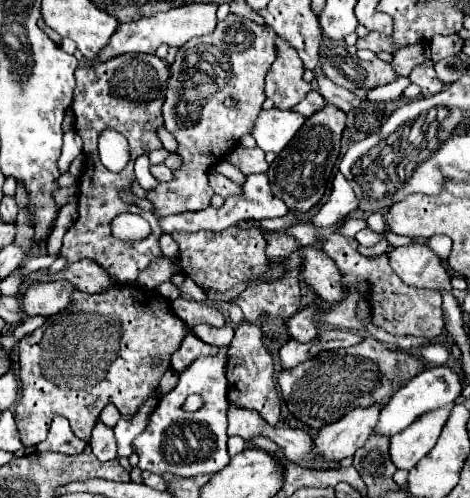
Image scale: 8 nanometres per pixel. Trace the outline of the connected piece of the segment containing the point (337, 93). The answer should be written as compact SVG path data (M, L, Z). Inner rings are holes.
M322 73L316 75L316 83L318 83L318 91L320 91L320 95L326 99L326 103L338 107L340 111L346 113L346 111L354 109L356 105L360 105L360 101L352 95L352 91L334 85L334 83L328 81Z

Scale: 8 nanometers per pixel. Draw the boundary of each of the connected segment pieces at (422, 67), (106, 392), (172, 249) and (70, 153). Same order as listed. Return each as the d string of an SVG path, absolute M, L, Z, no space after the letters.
M426 61L426 63L420 63L418 67L414 67L412 73L410 73L410 81L416 83L416 85L420 85L422 95L434 95L434 93L438 93L438 91L444 89L444 85L440 83L440 79L436 79L432 61Z
M116 283L110 285L106 291L94 295L74 291L70 295L70 305L64 311L46 317L42 327L22 337L18 343L18 351L20 351L18 375L20 375L22 391L14 409L14 419L24 447L32 447L44 441L50 423L56 415L66 417L72 425L74 435L86 443L98 421L100 411L108 403L116 405L116 409L124 419L136 415L140 405L158 389L160 377L170 367L172 353L178 351L186 335L188 329L172 311L170 301L164 295L160 295L158 289L142 287L140 291L136 285Z
M162 235L162 237L158 239L158 245L160 245L162 253L164 253L164 255L168 255L168 257L176 255L176 251L178 251L178 247L176 247L176 241L174 241L170 235Z
M74 131L64 133L64 145L62 145L62 153L60 153L60 159L58 159L58 171L64 175L70 167L70 163L78 155L82 155L82 139Z

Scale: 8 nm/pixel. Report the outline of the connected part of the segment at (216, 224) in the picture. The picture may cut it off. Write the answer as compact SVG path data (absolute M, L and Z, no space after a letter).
M258 173L258 175L248 175L242 193L228 197L220 209L208 207L204 211L194 211L194 213L188 211L188 213L178 213L178 215L168 215L168 217L160 219L160 229L162 229L162 233L174 233L174 231L188 231L188 233L192 233L192 231L202 231L202 229L222 231L222 229L226 229L230 225L236 225L236 221L284 217L284 213L286 213L286 205L284 205L284 201L280 197L276 197L272 193L268 175L266 173Z

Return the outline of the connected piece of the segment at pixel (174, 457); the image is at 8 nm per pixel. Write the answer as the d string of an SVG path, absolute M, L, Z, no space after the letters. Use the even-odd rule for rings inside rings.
M222 347L216 357L196 359L184 373L178 377L178 385L158 401L156 411L150 417L150 425L132 441L134 453L140 457L138 467L142 471L152 473L174 473L178 477L192 477L192 475L206 475L222 471L230 457L226 449L226 379L224 379L224 363L226 363L226 349ZM198 393L206 405L196 413L182 411L182 403L188 395Z

